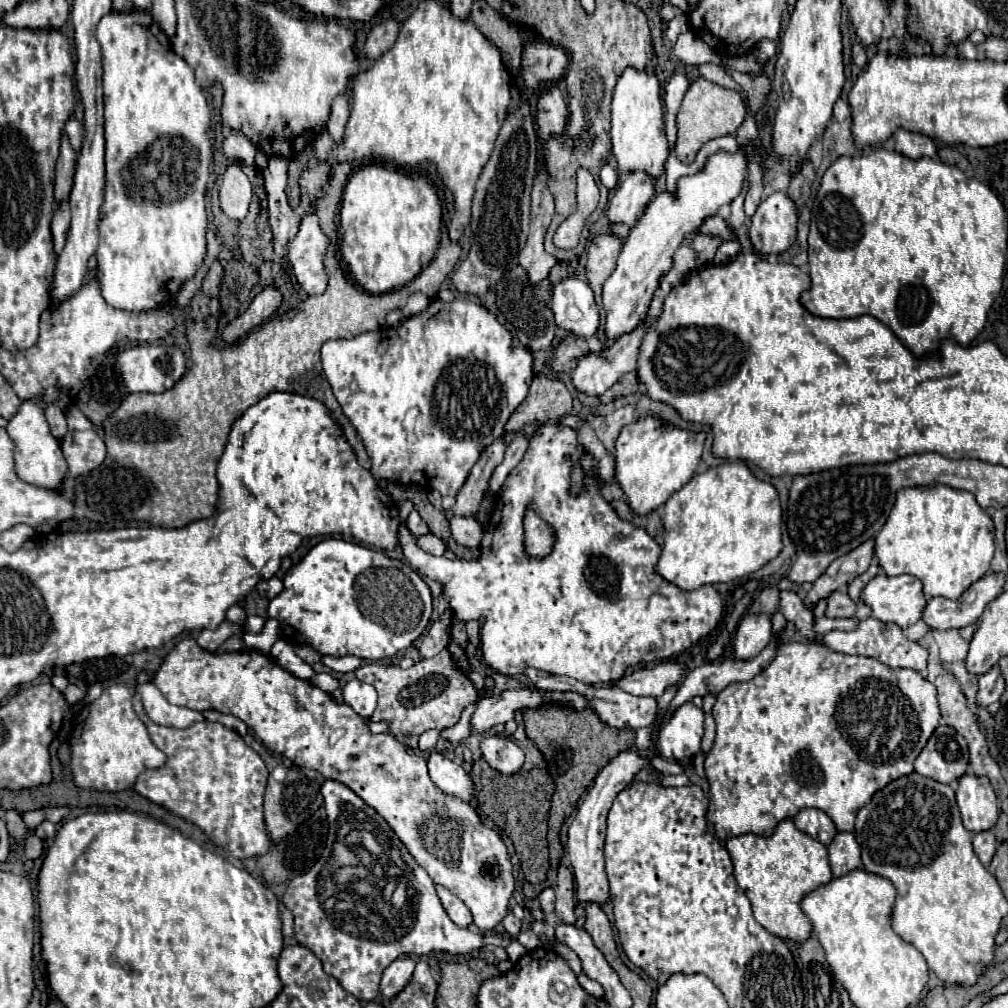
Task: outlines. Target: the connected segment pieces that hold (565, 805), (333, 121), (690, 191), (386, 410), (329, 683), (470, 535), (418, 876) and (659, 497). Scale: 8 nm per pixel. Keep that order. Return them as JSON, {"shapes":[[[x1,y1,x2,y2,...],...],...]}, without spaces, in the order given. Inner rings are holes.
{"shapes":[[[547,704,537,710,525,710,523,718,525,718,527,738,541,750,541,754,547,762,547,772,555,782,555,794,551,798,551,810,549,810,549,820,547,820,551,866,549,866,547,880,545,880,545,886,555,886,557,864,561,864,561,854,563,854,563,848,559,842,559,830,561,830,565,818,577,808,579,798,587,792,587,786,595,780,597,772,607,762,611,762,611,758,615,758,619,752,631,748,631,744,635,742,635,732,609,728,607,724,603,724,597,718,593,708,585,708,585,710,577,712,571,708,567,710,563,706]],[[337,96,335,102,333,102,333,108,331,108,331,118,325,126,325,130,333,136,333,140,337,144,343,142,345,138,345,126,347,126,347,120,349,120,349,100,347,96]],[[739,148,735,154,717,152,709,158,707,166,699,174,679,180,675,196,663,192,647,204,637,226,631,228,623,244,615,272,603,286,603,306,607,310,607,346,645,320,649,300,653,298,659,278,671,268,673,252,679,248,683,236,687,232,695,232,701,220,717,214,723,204,729,204,741,192,741,184,747,178,745,152,749,150]],[[455,298,449,304,435,300,429,304,429,308,425,312,407,318,397,328,365,332,351,340,329,340,321,348,321,362,323,362,323,370,327,374,327,380,333,388,335,398,339,400,345,416,351,420,351,424,357,428,357,432,361,434,361,438,365,442,365,448,373,462,371,474,375,476,375,480,387,478,387,480,393,480,399,484,417,484,419,488,425,488,425,490,439,490,443,496,455,496,461,490,461,486,465,484,465,476,469,474,469,468,473,468,473,464,477,462,477,456,481,456,481,452,497,436,503,436,503,426,505,426,507,418,513,414,513,408,517,408,517,404,521,404,521,400,525,400,525,396,529,392,529,384,533,380,531,352,525,348,513,348,513,336,507,330,507,326,501,324,497,320,497,316,493,312,489,312,485,306,465,300,465,298]],[[317,674,313,680,311,680,313,684,317,684,321,690,325,690,325,692,333,692,333,690,337,690,339,688,339,680,337,678,333,678,331,674]],[[451,516,451,538,467,548,477,548,483,536,483,528,475,520,475,516]],[[325,780,321,784,321,794,325,800,325,812,329,822,325,850,307,874,297,876,289,882,283,894,283,904,293,912,295,940,301,946,309,948,321,960,323,970,329,976,337,978,337,982,357,1000,371,1002,379,996,377,988,381,972,401,954,421,956,437,950,445,950,451,954,469,954,471,950,477,950,483,944,487,944,487,936,473,934,471,930,459,928,451,922,451,918,439,902,429,874,415,862,415,858,407,852,407,848,401,844,401,840,395,836,389,824,369,804,365,804,349,786,337,780],[341,840,345,840,345,844,361,844,361,848,369,848,369,852,359,852,355,856,351,846,341,844],[377,864,381,864,381,868,385,868,385,864,393,864,393,868,397,868,397,880,387,880,385,872,381,870,371,874,373,868,377,868]],[[651,414,627,424,617,438,615,462,617,482,623,488,629,506,637,514,645,514,657,510,673,492,681,490,699,466,705,438,705,432,689,432,679,426,667,426,661,418]]]}

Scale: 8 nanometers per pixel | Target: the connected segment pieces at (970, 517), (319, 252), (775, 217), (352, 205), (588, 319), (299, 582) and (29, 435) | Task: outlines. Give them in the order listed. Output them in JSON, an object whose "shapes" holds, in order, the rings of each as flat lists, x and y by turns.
{"shapes":[[[941,484,935,486,911,486,901,488,897,492,895,506,875,538,875,556,887,576,911,574,923,582,925,594,943,596,943,598,959,598,973,582,987,574,989,564,993,560,995,544,993,544,993,520,991,516,973,500,971,492,945,488]],[[309,210,303,220,299,234,289,244,289,262,293,266,295,278,307,294,325,292,327,272,323,266,323,256,327,248,327,238,317,224,317,216]],[[773,192,759,204,749,230,749,240,755,252,781,254,793,242,797,234,797,208,785,192]],[[369,164,349,176,341,204,341,256,355,284,369,294,403,288,435,256,441,236,441,198,425,174,405,174]],[[569,276,553,288,551,310,559,328,579,336,591,338,599,328,599,306,587,282]],[[327,538,313,546,307,556,285,574,283,592,275,596,269,604,269,616,281,622,283,640,291,644,305,642,317,652,329,656,355,654,363,660,379,660,385,656,393,656,395,652,411,646,425,630,431,618,431,610,431,590,411,566,399,560,395,562,385,552,377,552,367,546,337,538]],[[39,400,23,402,19,412,9,420,7,434,15,442,15,472,17,472,17,476,27,484,61,492,63,480,67,476,67,462,61,454,61,446,59,446,57,438,49,432,43,404]]]}

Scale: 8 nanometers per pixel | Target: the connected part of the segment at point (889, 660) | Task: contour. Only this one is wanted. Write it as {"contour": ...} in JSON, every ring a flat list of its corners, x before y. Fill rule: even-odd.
{"contour":[[867,618,863,620,855,630,851,632,843,632,843,630,831,630,827,632,821,642,825,646,829,646,835,652,843,652,843,654,859,654,859,656,869,656,875,658,891,668,913,668,917,672,923,672,927,668,927,648,919,646,917,642,909,640,903,630,897,624,885,624,881,620,875,618]]}

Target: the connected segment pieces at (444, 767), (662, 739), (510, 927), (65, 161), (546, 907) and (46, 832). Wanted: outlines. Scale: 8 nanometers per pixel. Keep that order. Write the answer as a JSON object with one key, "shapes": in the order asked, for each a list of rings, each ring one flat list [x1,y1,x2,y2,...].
{"shapes":[[[431,752,429,754,427,768,429,768,431,780,445,794,459,796,465,802,469,802,475,796,473,794,473,782,469,778,469,774,459,764,455,764,453,760,445,758,441,752]],[[693,702,681,704,659,730,659,754,667,760,691,758,701,750,703,710]],[[511,910,505,914,505,918,503,918,501,924,505,926,507,934,511,934,511,936,517,936,517,934,521,932,521,920,519,920]],[[63,134,61,136,61,148,59,148,59,158,55,166,55,200,61,202,69,196,73,188,73,168,75,168,75,150,69,144,69,138]],[[553,888,543,890,537,900,539,900,539,906,541,906,541,910,543,910,545,914,549,914,549,912,555,910,555,892,553,892]],[[43,820,43,822,35,828,35,834,37,834,41,840,51,840,51,838,57,834,57,828,55,828,53,822]]]}

